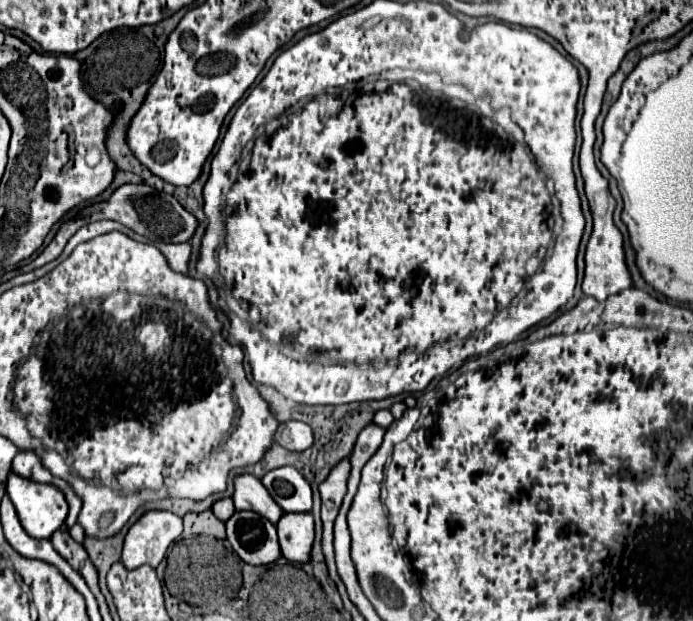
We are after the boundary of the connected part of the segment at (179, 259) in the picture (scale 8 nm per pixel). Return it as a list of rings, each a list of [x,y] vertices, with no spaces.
[[[155,243],[155,247],[165,255],[169,267],[179,273],[187,273],[187,263],[189,263],[189,253],[191,245],[189,243],[177,243],[177,245],[167,245],[167,243]]]

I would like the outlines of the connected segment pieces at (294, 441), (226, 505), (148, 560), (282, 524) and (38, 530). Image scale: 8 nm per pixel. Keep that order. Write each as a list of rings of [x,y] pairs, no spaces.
[[[285,421],[275,431],[275,441],[289,451],[305,451],[313,445],[313,431],[303,421]]]
[[[223,497],[223,499],[215,501],[213,507],[211,507],[211,511],[213,511],[221,521],[227,521],[227,519],[233,515],[233,511],[235,511],[231,497]]]
[[[147,511],[129,529],[123,543],[123,565],[135,569],[141,565],[157,567],[167,547],[181,535],[183,521],[171,511]]]
[[[283,513],[277,523],[279,545],[283,557],[293,563],[309,561],[313,545],[313,515],[311,513]]]
[[[7,477],[7,495],[13,501],[23,529],[31,537],[51,537],[63,527],[67,519],[67,501],[61,489],[53,485],[39,485],[35,481],[23,481],[23,477]]]

